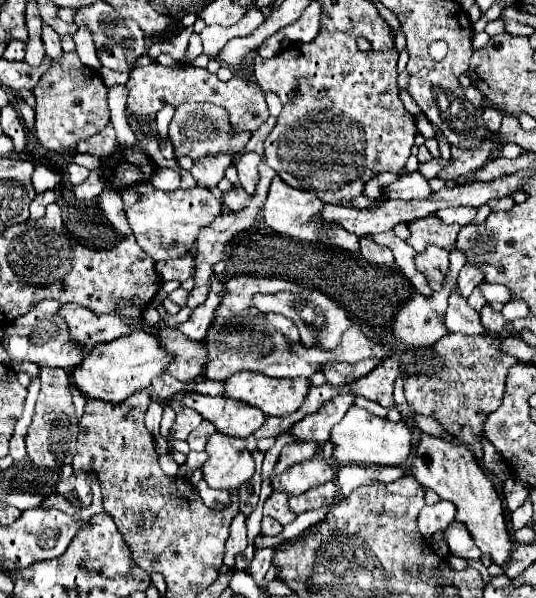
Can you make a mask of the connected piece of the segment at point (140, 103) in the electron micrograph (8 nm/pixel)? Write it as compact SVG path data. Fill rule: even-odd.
M153 62L149 66L139 66L129 74L127 92L127 114L133 116L135 122L143 124L151 136L155 136L155 116L165 104L179 106L183 102L211 102L215 106L221 106L227 110L231 128L233 132L237 132L237 136L241 132L255 132L269 118L263 90L255 82L249 82L239 76L233 76L229 82L221 82L217 74L211 74L207 68L197 68L187 62L175 62L171 66Z

